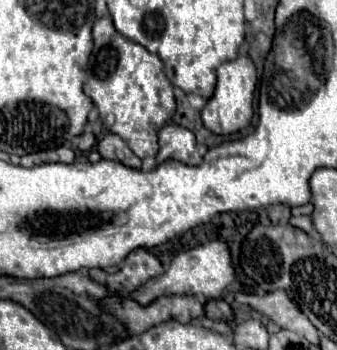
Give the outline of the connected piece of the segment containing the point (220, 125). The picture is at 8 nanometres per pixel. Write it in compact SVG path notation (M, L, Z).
M247 55L219 65L215 95L207 101L205 109L201 111L203 125L215 135L231 135L231 133L237 133L237 131L249 127L251 119L253 119L255 85L257 85L257 71L255 71L253 61Z

